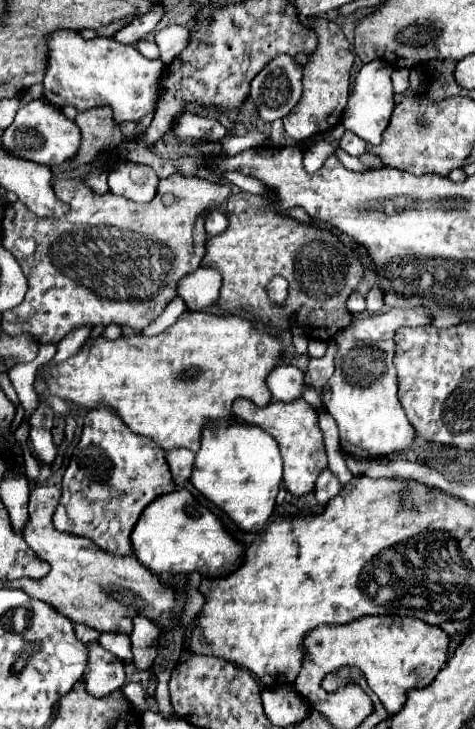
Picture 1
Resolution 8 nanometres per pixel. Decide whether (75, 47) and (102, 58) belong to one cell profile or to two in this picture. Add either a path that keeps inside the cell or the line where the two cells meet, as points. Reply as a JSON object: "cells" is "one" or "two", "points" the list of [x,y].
{"cells":"one","points":[[88,65]]}

